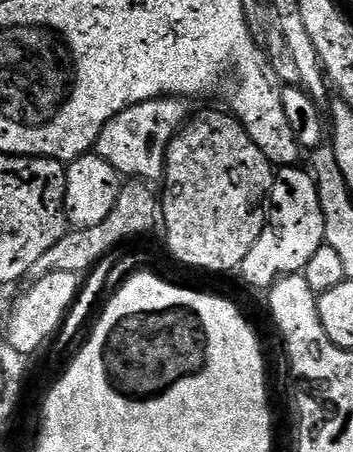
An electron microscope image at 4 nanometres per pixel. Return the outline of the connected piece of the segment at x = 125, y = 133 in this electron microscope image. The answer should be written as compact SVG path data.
M156 97L153 101L144 101L124 109L103 127L95 146L96 156L111 163L111 167L115 167L115 171L121 174L122 178L136 179L146 183L160 182L165 175L165 156L169 150L169 144L190 116L189 109L185 105L188 104L184 100L175 97Z

